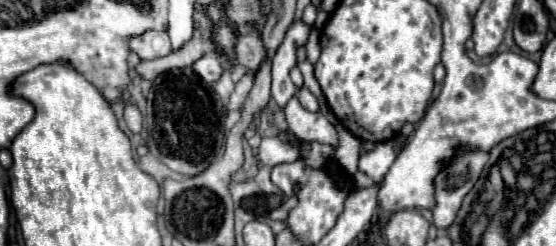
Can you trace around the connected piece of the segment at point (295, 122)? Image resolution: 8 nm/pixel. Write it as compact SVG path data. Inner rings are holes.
M292 98L286 104L284 112L286 112L288 130L294 132L300 140L330 144L330 146L338 148L338 132L336 132L336 128L320 112L308 112L308 110L304 110L300 106L298 98Z

